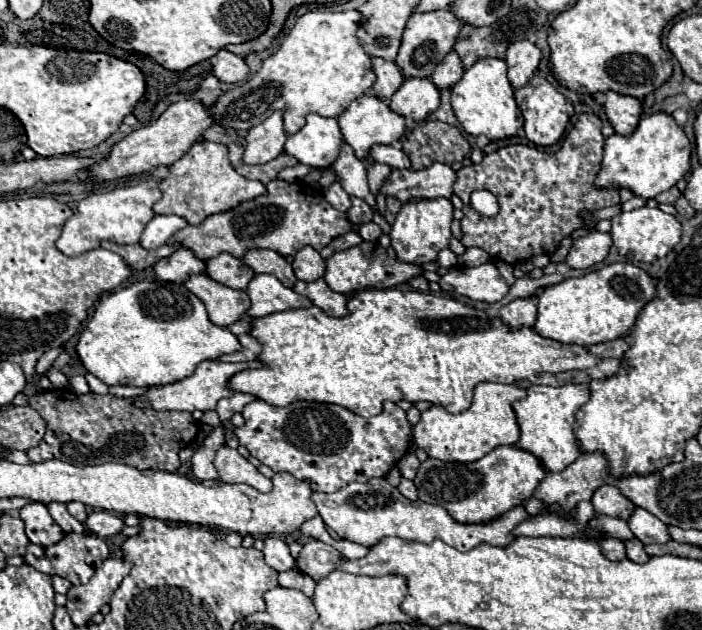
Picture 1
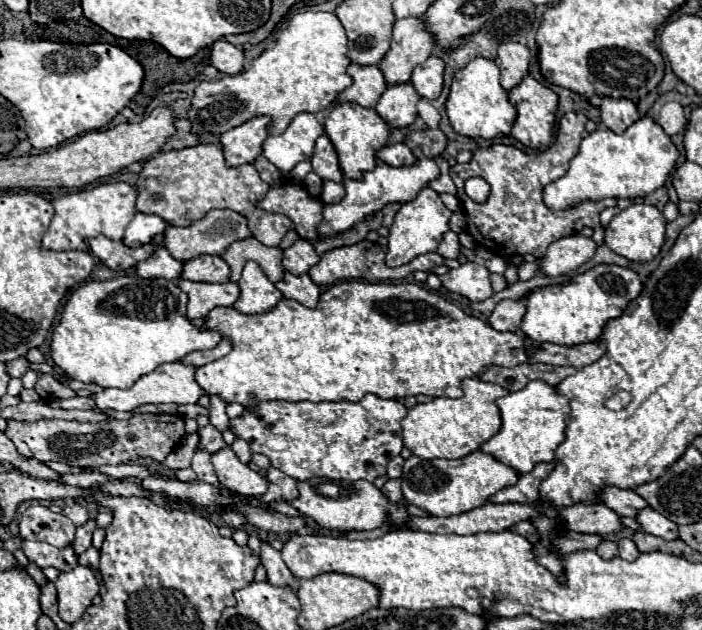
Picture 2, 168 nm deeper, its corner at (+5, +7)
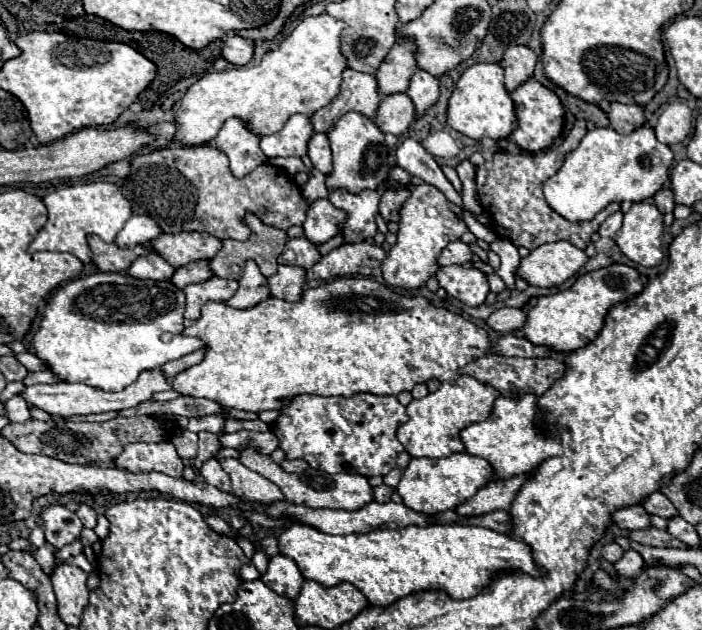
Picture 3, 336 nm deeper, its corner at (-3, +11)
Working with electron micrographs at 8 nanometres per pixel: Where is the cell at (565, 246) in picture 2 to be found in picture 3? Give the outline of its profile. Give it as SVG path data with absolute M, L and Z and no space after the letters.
M567 241L547 243L521 257L515 277L535 287L559 287L587 263L587 255Z

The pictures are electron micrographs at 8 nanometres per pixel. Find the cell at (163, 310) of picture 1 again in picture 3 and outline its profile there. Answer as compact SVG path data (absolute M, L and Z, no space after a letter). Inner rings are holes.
M93 273L73 279L55 291L41 313L41 323L31 337L31 347L59 381L85 383L103 391L121 391L131 385L141 371L157 369L167 361L203 347L203 341L181 335L183 311L185 293L171 281L141 281L127 273ZM165 333L171 333L173 337L165 339Z

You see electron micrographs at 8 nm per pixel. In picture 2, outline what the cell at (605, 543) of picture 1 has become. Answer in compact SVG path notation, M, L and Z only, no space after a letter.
M603 539L601 545L597 547L597 553L603 557L603 559L613 559L617 555L617 543L615 541L609 541L609 539Z

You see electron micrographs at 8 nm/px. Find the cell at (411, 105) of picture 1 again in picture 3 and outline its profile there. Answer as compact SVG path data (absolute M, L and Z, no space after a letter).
M395 93L381 99L373 123L383 133L393 133L395 137L399 137L407 133L413 119L415 119L415 107L411 99L405 93Z

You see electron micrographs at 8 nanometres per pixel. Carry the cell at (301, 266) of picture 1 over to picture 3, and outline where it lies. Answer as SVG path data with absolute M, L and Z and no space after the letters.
M305 237L299 239L289 239L282 254L278 258L278 263L282 265L291 265L309 269L321 259L317 247L309 243Z

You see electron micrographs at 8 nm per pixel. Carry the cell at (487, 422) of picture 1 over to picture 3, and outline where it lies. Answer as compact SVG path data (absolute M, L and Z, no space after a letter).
M461 375L457 383L443 381L437 391L413 399L407 405L409 419L399 425L397 439L405 447L411 457L429 457L429 459L443 459L453 453L461 453L463 445L459 441L459 431L471 423L485 421L491 415L493 401L499 393L491 385L483 385L469 375Z

